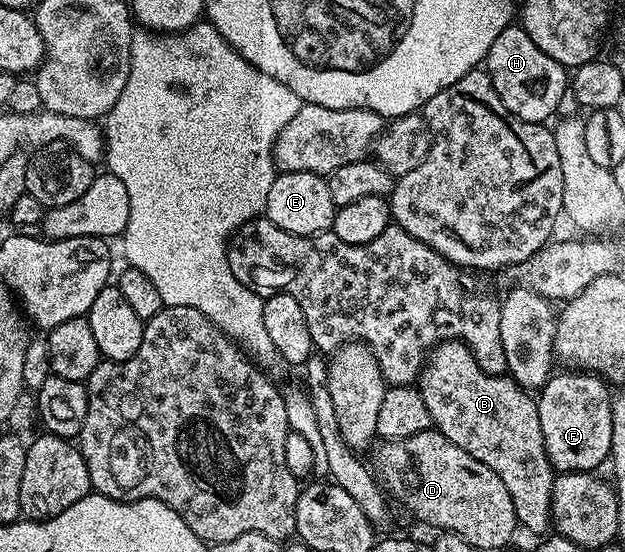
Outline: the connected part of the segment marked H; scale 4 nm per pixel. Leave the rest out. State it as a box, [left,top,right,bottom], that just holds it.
[484,25,568,124]

